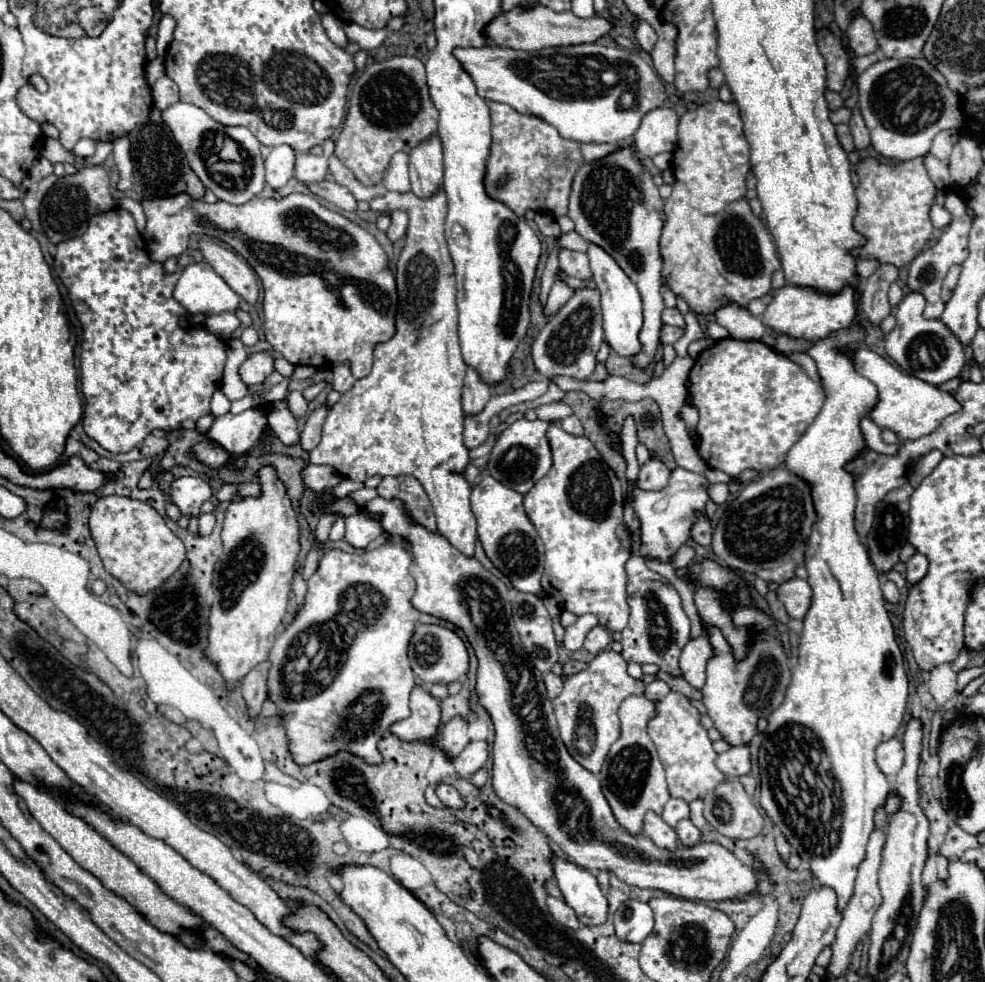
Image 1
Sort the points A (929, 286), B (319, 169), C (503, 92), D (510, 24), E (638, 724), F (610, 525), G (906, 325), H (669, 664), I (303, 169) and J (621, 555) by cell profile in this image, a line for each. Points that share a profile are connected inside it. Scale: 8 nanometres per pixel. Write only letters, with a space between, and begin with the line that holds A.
A
B I
C
D
E
F J
G
H

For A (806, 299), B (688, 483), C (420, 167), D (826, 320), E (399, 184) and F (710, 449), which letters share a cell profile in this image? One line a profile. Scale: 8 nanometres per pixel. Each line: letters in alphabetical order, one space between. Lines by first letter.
A D
B
C
E
F

